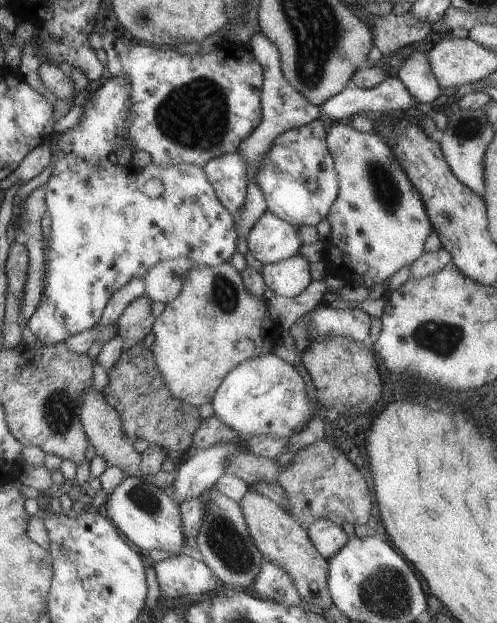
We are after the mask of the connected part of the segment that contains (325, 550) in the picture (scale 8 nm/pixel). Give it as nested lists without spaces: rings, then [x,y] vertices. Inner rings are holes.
[[[315,519],[306,527],[306,531],[311,544],[325,560],[334,555],[349,540],[340,525],[327,519]]]

